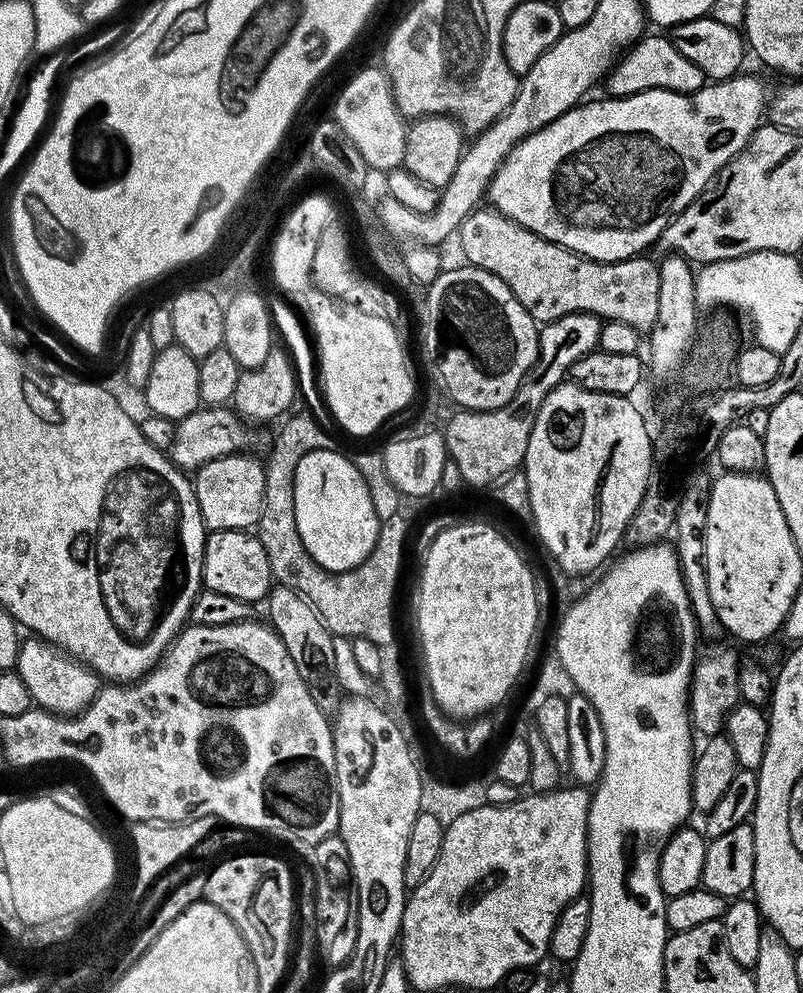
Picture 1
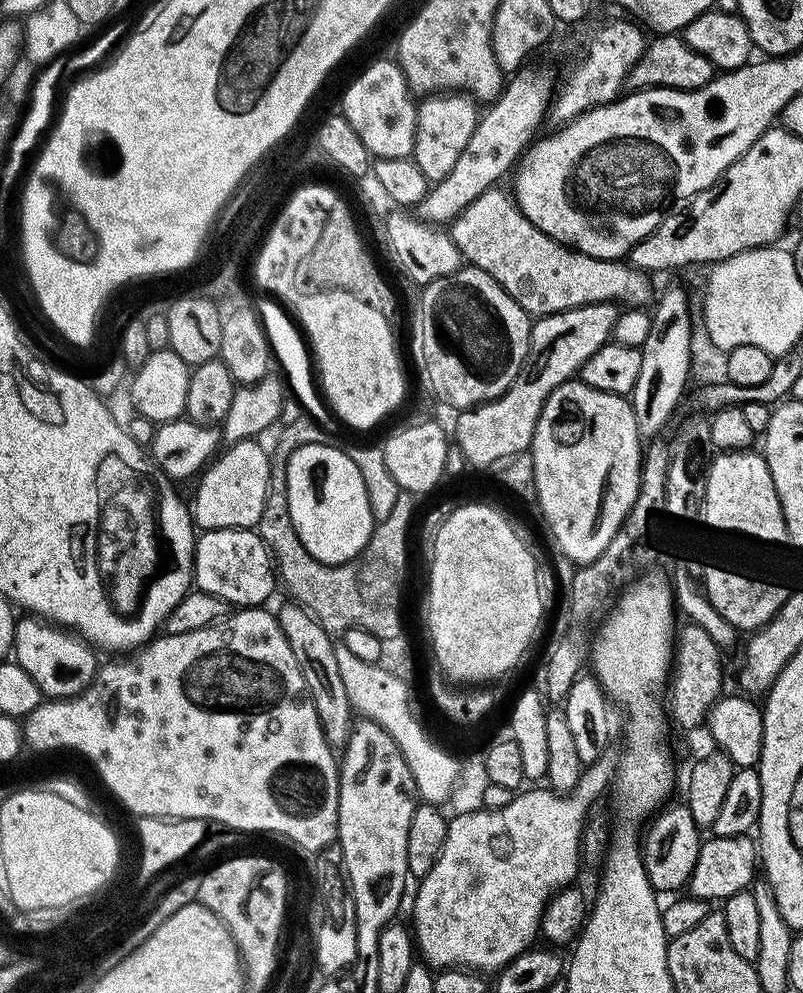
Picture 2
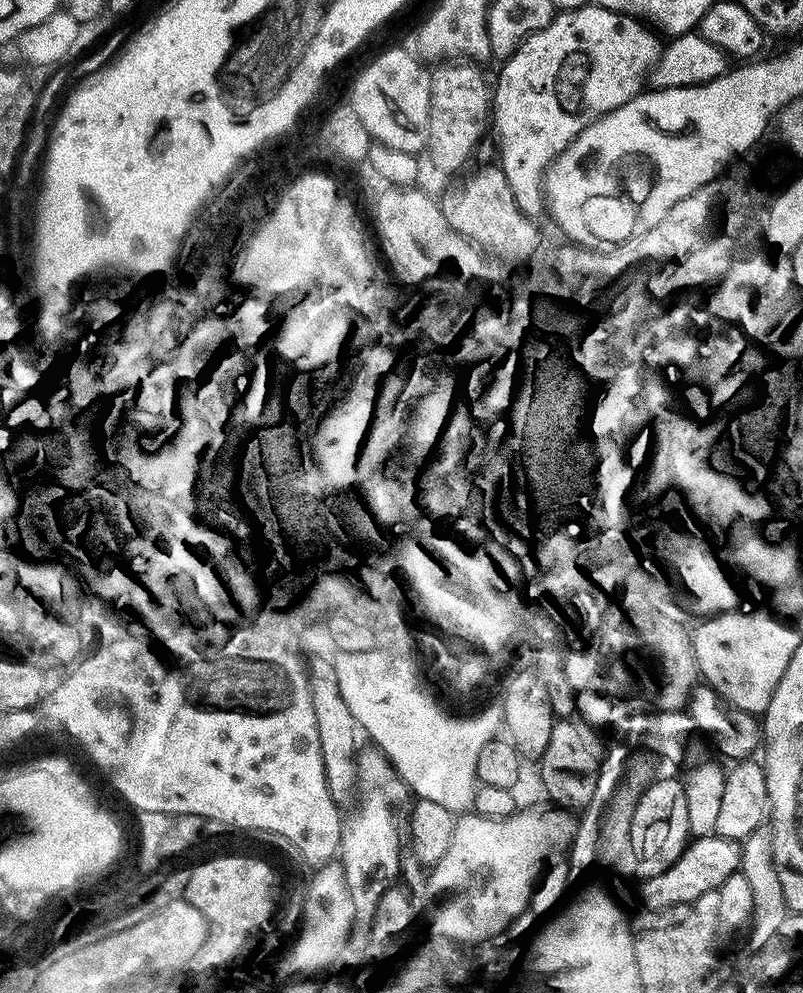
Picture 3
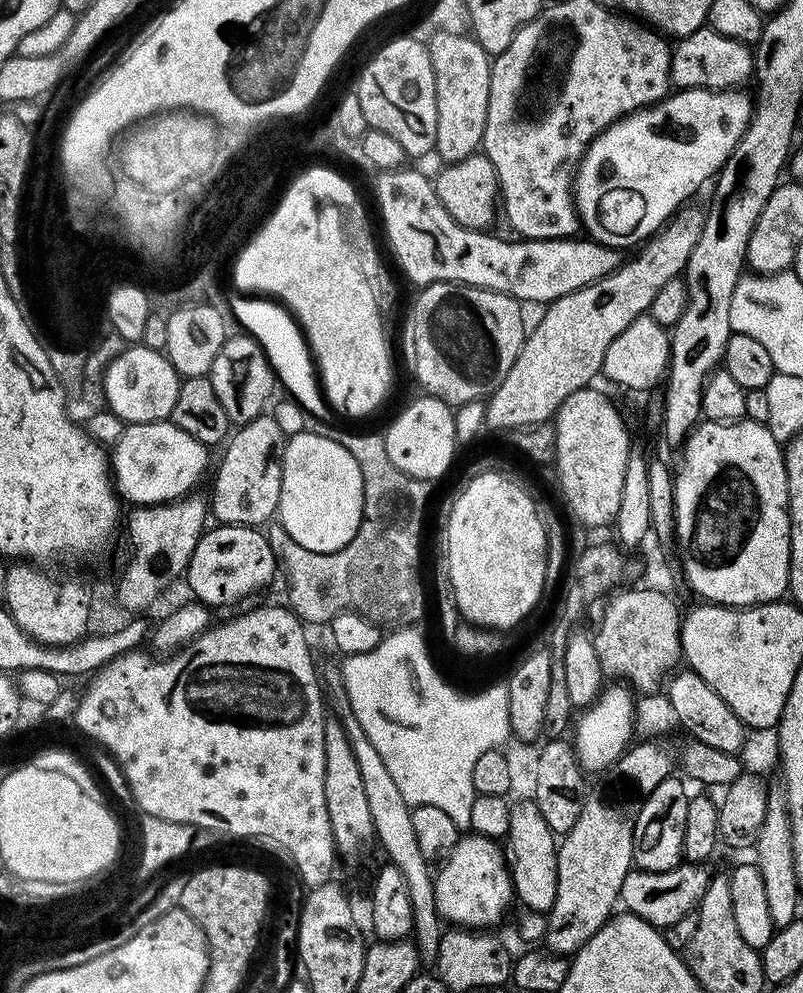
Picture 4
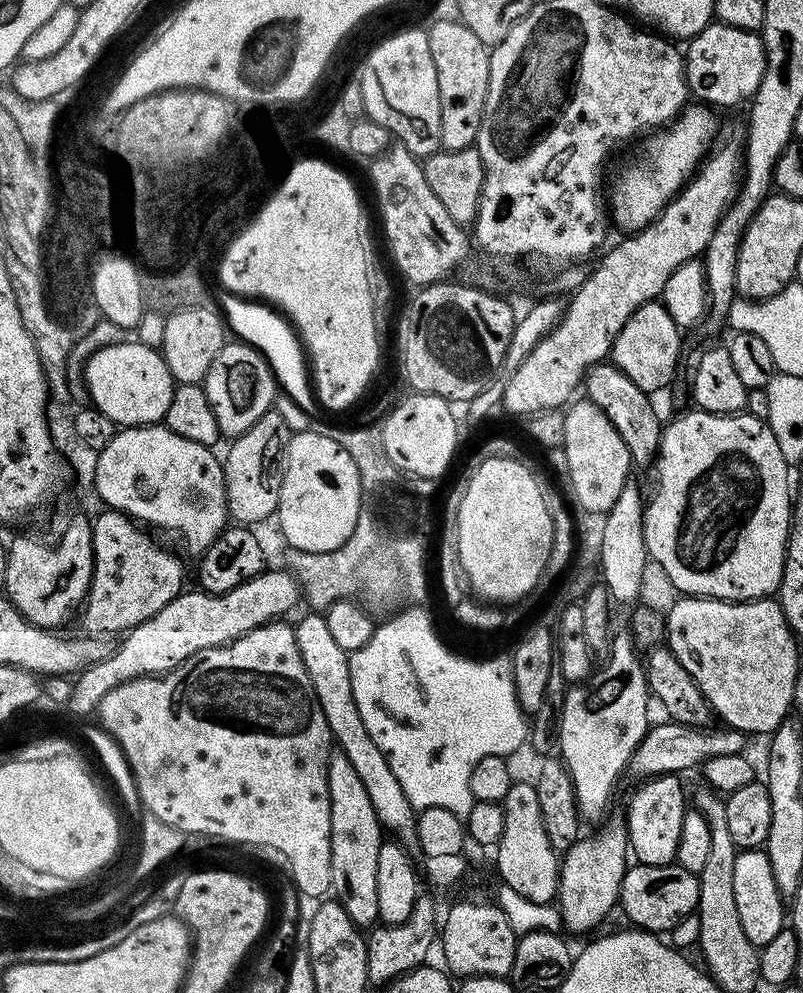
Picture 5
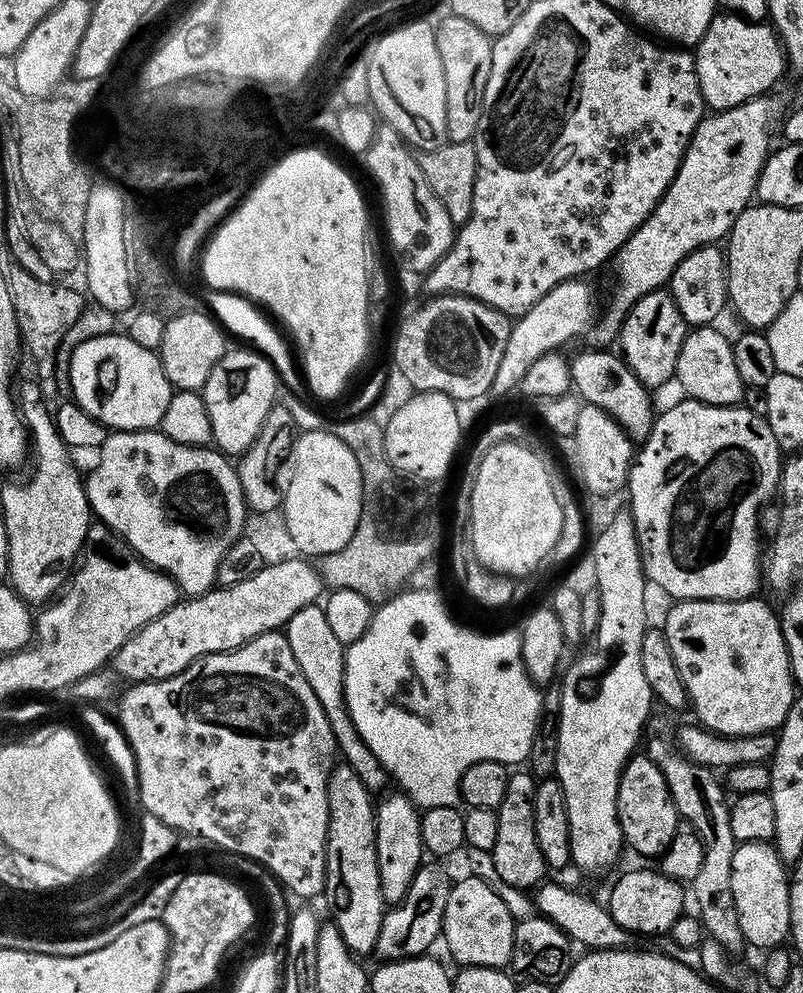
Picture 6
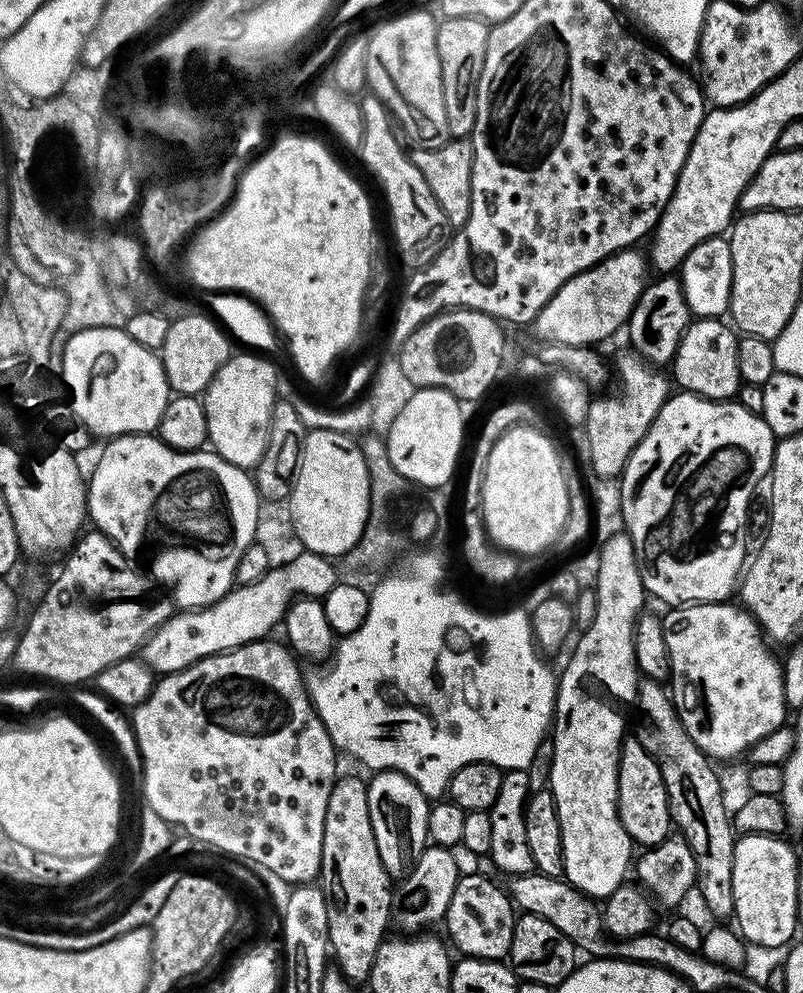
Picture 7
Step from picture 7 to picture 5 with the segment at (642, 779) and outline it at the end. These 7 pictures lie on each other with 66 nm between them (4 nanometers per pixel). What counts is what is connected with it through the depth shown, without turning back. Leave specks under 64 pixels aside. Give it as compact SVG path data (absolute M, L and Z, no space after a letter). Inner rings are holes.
M675 775L653 776L632 796L626 811L628 847L631 855L642 864L670 864L675 861L682 834L682 818L686 811L686 792Z

